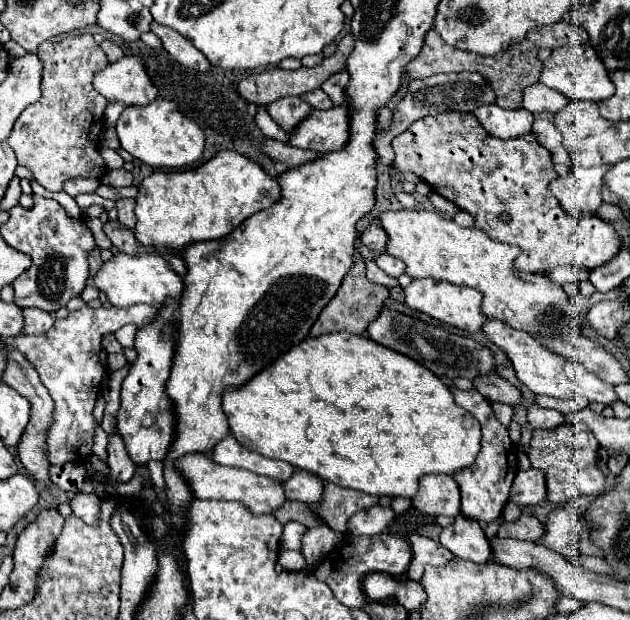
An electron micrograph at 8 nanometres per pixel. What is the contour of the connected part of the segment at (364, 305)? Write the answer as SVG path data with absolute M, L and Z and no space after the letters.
M359 257L351 271L345 275L341 289L337 291L337 295L329 301L329 305L321 311L317 323L311 327L311 337L319 337L323 333L331 333L331 331L347 331L347 333L355 333L361 335L365 333L367 325L377 317L377 311L383 307L385 299L389 295L387 287L381 287L377 283L369 283L369 279L365 279L365 263Z

